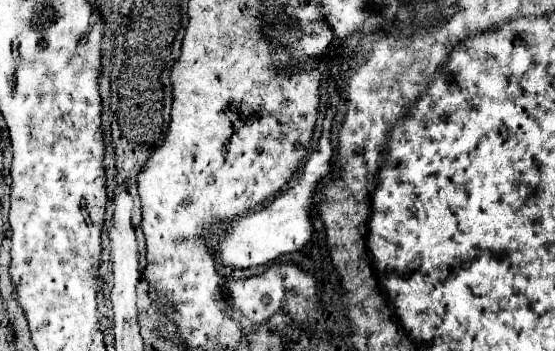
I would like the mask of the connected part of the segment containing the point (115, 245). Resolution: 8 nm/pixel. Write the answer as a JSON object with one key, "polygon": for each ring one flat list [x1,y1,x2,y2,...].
{"polygon":[[116,188,114,196,114,216,108,230,112,244,112,262,114,276,118,280,118,294,134,294,134,288,140,280,138,270,138,244,136,234,130,224,132,196,122,188]]}

